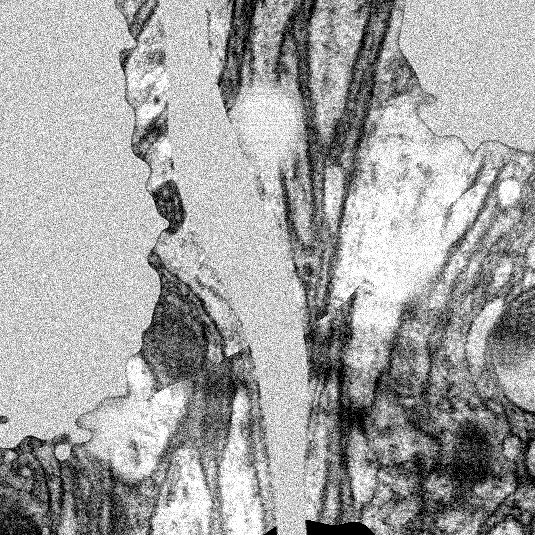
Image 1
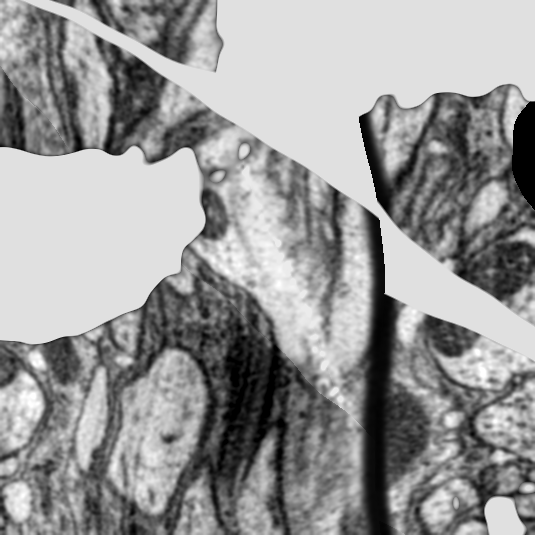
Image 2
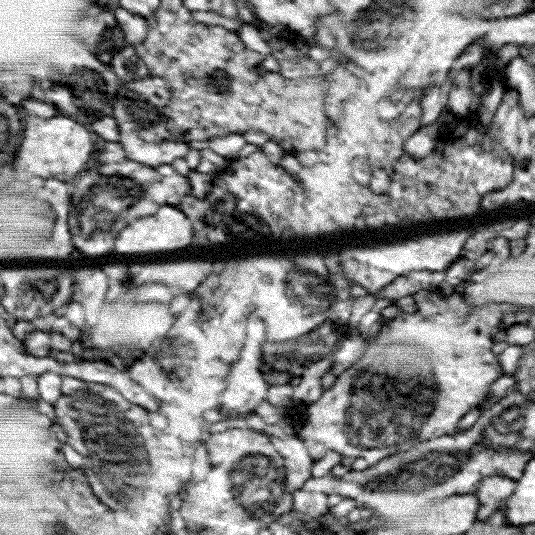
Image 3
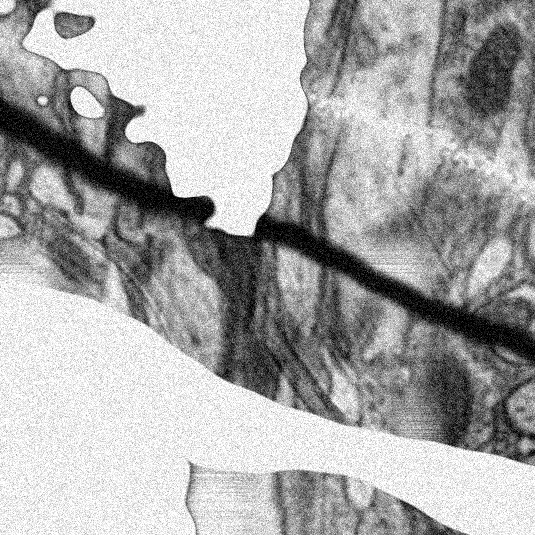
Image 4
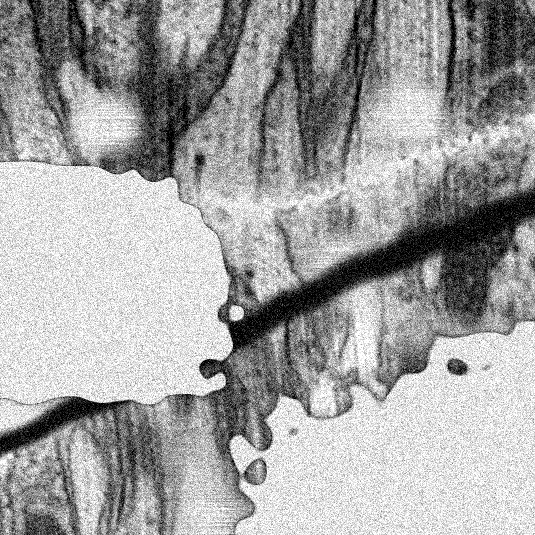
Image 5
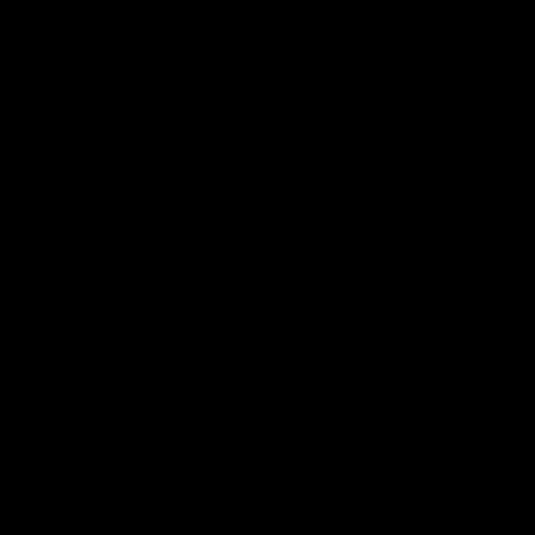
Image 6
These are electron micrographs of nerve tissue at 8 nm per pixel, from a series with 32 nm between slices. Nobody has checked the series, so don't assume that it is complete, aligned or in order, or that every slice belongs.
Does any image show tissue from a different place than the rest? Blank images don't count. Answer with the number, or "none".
3

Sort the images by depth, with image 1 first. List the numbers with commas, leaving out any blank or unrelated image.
1, 2, 4, 5

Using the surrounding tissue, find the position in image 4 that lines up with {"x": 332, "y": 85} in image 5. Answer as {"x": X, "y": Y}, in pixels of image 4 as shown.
{"x": 315, "y": 48}

